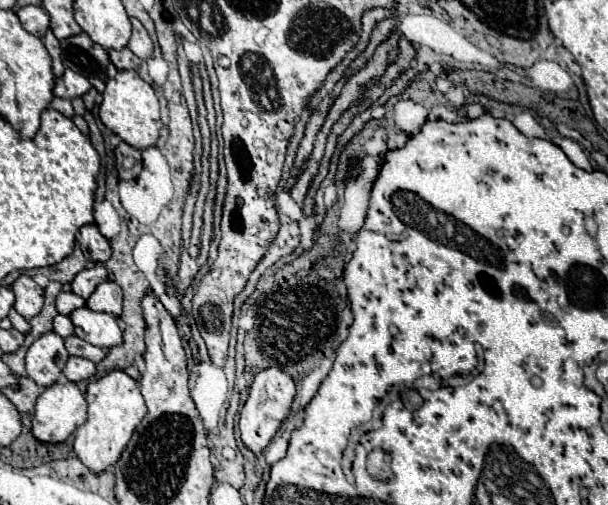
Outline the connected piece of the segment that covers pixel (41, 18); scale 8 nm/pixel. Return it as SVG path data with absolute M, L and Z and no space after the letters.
M26 6L26 8L20 8L16 12L20 24L24 26L24 30L28 30L30 34L42 38L44 32L48 30L48 24L50 24L50 18L48 18L48 12L40 6Z

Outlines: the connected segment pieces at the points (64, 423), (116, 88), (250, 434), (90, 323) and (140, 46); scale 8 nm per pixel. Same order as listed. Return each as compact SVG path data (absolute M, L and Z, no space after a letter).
M74 382L48 386L32 416L32 436L42 444L64 442L86 422L86 400Z
M122 70L118 72L114 78L110 78L106 82L106 90L104 90L104 100L100 104L100 120L102 124L112 130L114 134L118 134L124 142L128 142L130 146L144 150L148 146L154 146L162 128L162 120L160 120L160 104L158 104L158 96L154 92L154 88L144 82L138 72L134 70Z
M268 368L268 370L262 370L260 374L256 374L252 386L250 386L250 394L248 394L248 400L246 404L242 406L240 410L240 420L238 420L238 428L240 428L240 436L242 436L242 442L246 448L250 448L254 454L262 452L270 438L276 434L276 430L280 428L280 422L288 416L290 412L290 404L294 400L294 394L296 394L296 388L294 388L294 382L288 374L284 374L282 370L278 368Z
M86 306L70 312L70 320L74 324L74 334L94 346L112 348L122 342L122 330L114 316L104 312L94 312Z
M130 18L132 22L132 36L130 36L130 42L128 42L128 48L142 60L148 60L150 54L152 54L152 40L148 36L148 32L144 30L144 26L136 20L136 18Z

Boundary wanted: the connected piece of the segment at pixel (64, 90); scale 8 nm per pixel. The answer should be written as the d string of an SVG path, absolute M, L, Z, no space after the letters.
M66 68L64 74L54 80L52 92L54 92L54 96L58 96L58 98L72 100L74 96L82 96L84 92L88 92L90 86L92 86L92 84L88 82L88 78L84 78L82 74L72 72L72 70Z

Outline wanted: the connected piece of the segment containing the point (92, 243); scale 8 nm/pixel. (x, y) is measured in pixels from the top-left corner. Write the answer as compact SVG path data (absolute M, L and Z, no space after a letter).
M96 224L82 226L79 230L80 238L78 239L80 248L88 260L92 262L106 262L110 260L110 244L108 240L100 234Z

